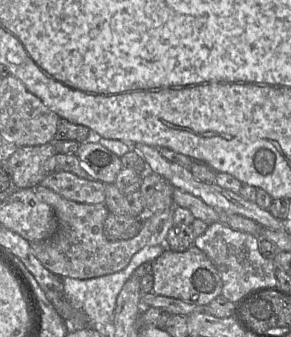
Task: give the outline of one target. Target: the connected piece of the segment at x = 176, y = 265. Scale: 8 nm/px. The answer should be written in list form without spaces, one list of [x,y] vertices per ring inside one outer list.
[[[192,245],[183,252],[165,249],[152,262],[153,288],[151,293],[171,297],[199,306],[207,306],[218,296],[222,296],[221,277],[206,254]]]

